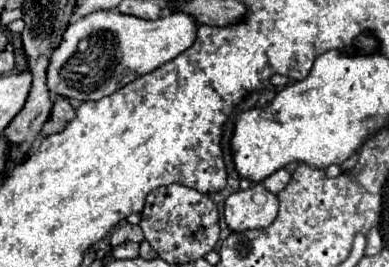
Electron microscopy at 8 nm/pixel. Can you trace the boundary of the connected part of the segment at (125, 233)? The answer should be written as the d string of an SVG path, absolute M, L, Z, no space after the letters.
M121 223L115 231L113 231L113 235L111 235L111 239L109 239L109 245L111 245L111 251L115 249L115 247L119 247L119 245L123 245L125 241L143 241L143 231L141 231L141 227L139 225L129 225L129 223Z

